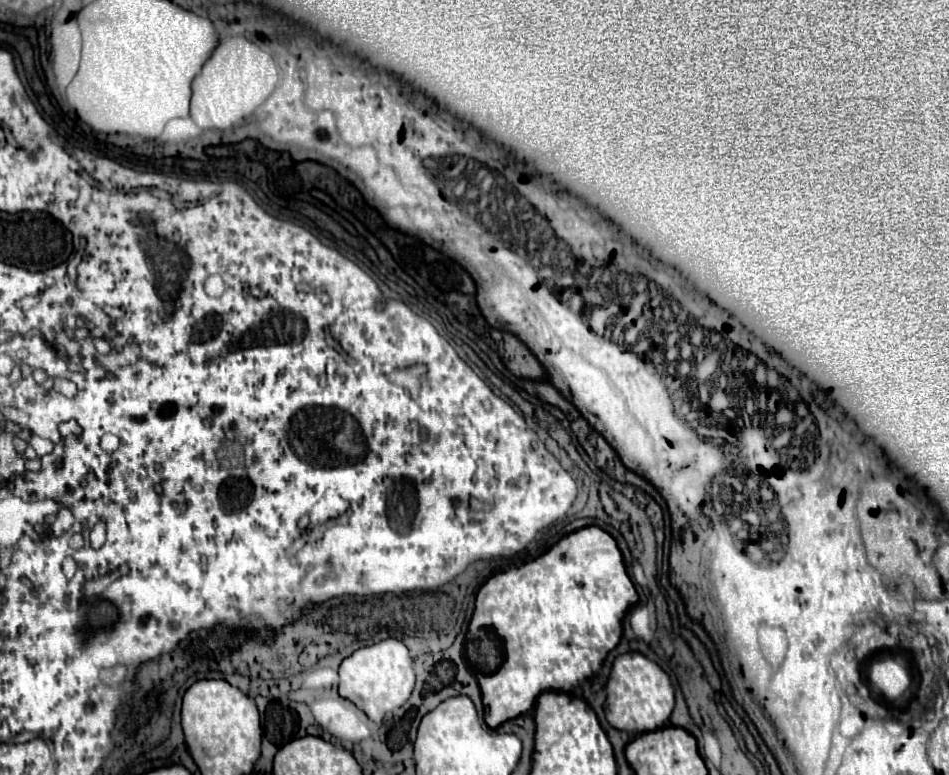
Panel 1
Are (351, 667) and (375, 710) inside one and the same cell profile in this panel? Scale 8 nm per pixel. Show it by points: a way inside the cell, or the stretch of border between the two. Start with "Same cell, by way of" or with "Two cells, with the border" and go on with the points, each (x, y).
Same cell, by way of (360, 690)

